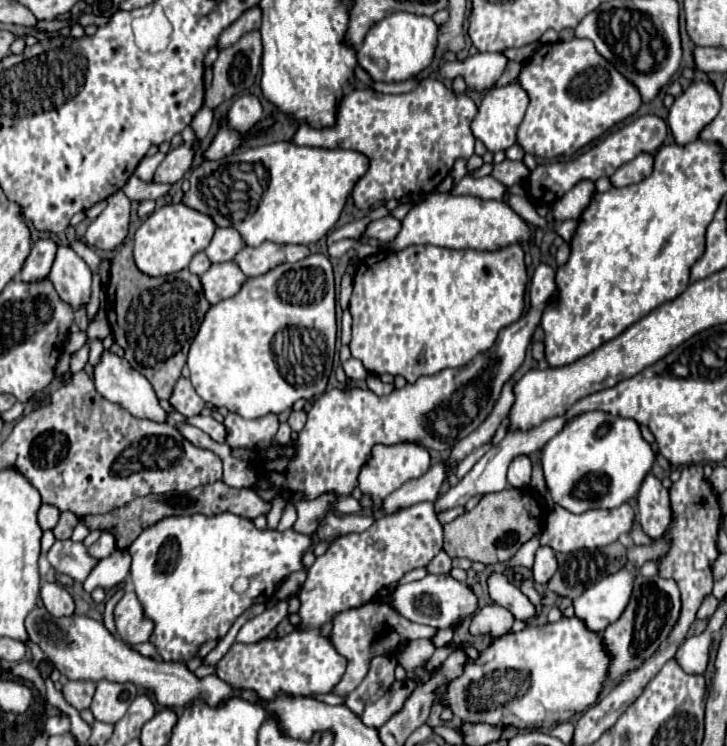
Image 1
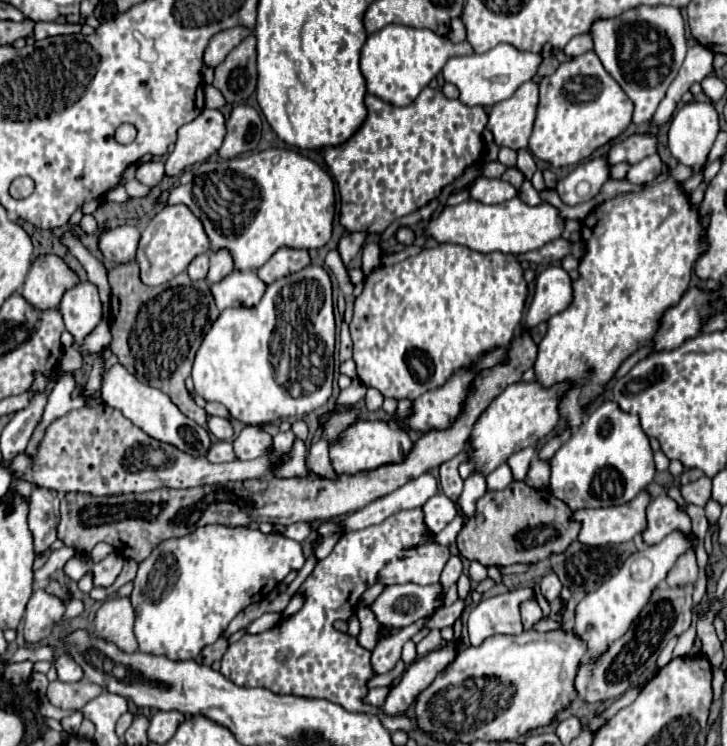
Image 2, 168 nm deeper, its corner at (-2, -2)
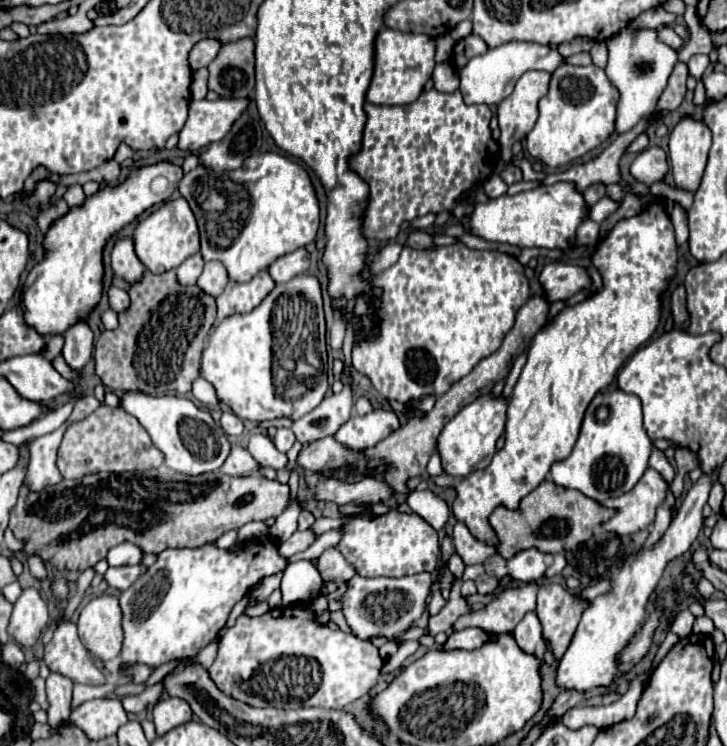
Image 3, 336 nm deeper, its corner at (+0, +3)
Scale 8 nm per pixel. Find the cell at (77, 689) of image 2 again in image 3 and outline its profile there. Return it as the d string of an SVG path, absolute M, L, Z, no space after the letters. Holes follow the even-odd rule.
M51 672L47 678L47 698L51 708L49 714L49 726L59 728L69 720L69 702L71 702L73 682L61 674Z

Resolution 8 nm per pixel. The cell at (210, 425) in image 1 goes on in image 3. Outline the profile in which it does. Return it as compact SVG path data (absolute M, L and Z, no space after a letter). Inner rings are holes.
M229 410L223 412L221 416L221 428L229 434L229 436L239 436L243 432L243 422Z

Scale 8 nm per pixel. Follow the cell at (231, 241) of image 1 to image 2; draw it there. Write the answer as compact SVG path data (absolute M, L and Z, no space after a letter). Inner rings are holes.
M219 251L219 253L211 253L211 267L207 273L207 283L219 283L219 279L227 277L233 271L233 259L229 255L229 251Z

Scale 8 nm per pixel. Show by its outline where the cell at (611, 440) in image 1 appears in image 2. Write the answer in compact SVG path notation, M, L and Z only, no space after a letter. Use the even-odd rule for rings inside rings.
M603 401L591 409L581 427L551 457L549 489L573 511L585 507L613 507L629 503L655 477L649 437L639 425L639 417L621 411L615 401Z

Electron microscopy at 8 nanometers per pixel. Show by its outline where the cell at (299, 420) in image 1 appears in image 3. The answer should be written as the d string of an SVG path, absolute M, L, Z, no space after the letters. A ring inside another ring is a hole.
M345 385L341 392L326 396L313 412L295 420L293 432L297 440L303 444L315 442L325 436L333 436L339 430L339 426L349 420L351 408L353 408L351 386Z

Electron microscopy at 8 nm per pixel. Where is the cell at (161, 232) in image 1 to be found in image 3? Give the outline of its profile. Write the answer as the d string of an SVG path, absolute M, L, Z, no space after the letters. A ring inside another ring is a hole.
M181 196L177 200L171 200L171 202L161 204L155 212L151 212L149 216L145 216L137 224L135 234L133 234L133 240L135 240L135 252L137 252L139 260L153 274L163 274L167 270L173 270L185 258L189 258L191 254L197 254L199 252L199 230L197 230L197 222L195 222L195 216L191 212L189 204Z

